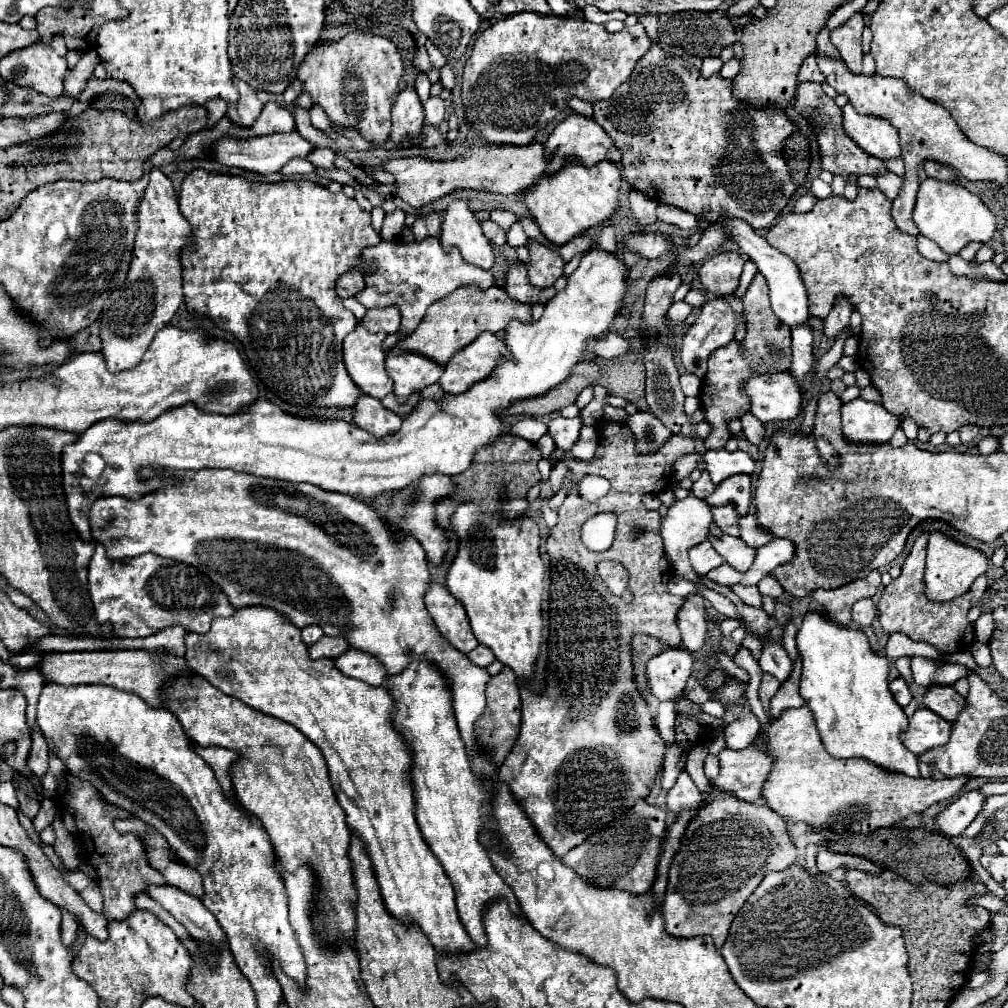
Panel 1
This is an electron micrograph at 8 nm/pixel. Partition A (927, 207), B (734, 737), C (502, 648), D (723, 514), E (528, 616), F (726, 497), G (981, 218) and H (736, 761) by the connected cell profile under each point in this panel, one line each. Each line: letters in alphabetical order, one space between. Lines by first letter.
A G
B
C E
D
F
H

